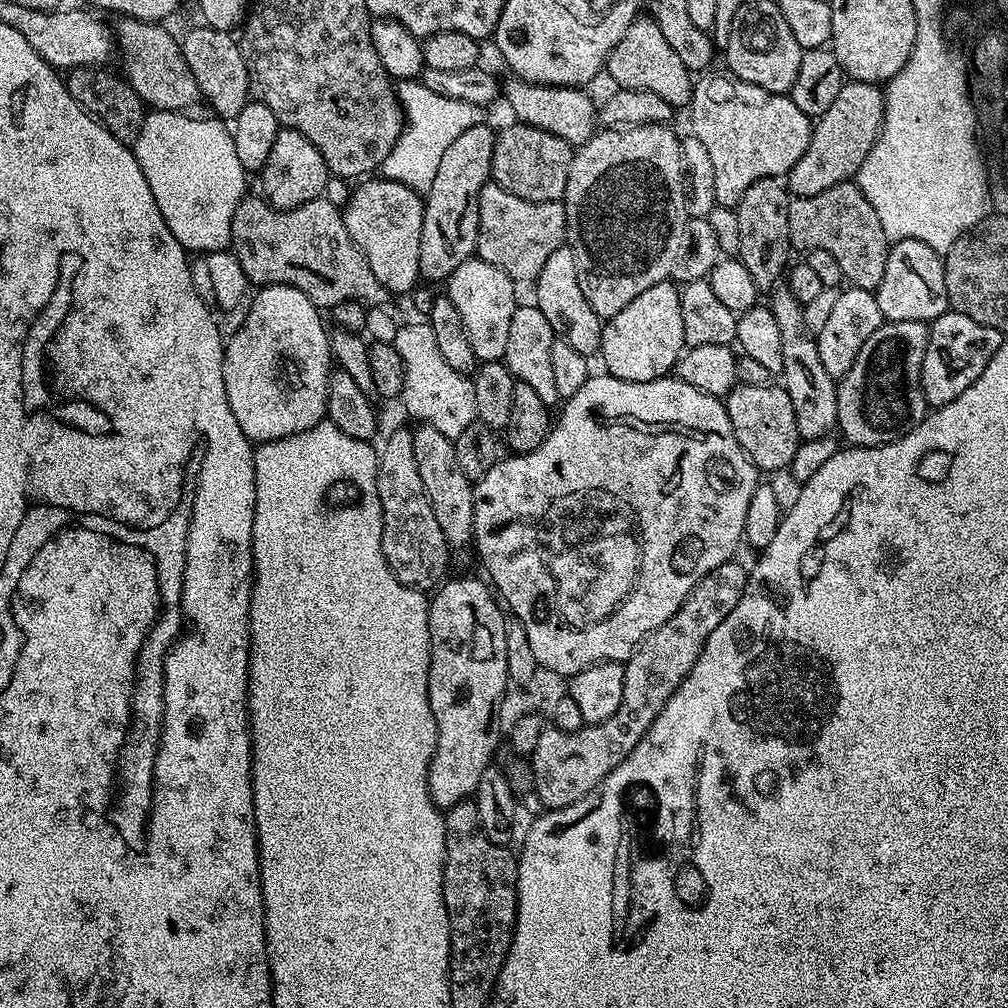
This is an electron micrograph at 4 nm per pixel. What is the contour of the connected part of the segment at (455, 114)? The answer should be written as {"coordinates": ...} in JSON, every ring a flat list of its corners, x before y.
{"coordinates":[[419,79,399,81,394,92,404,114,404,130,378,172,383,179,402,182,402,186,410,186,415,192,427,194,430,182,434,182,438,162,442,162,442,153,449,148,450,142,454,142,454,138,458,138,458,134,462,134,462,130,485,123,485,109,479,104,434,94]]}

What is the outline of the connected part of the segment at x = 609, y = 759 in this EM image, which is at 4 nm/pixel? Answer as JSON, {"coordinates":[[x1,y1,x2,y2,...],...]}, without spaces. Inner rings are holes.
{"coordinates":[[735,559,727,560,722,566,710,570,690,590,690,594,678,606,678,610,658,630,654,630,632,652,624,664,624,681,622,682,622,702,618,710,601,724,589,724,577,732,563,732,548,726,541,731,538,746,534,746,530,763,532,763,532,780,536,783,536,792,544,803,545,809,565,808,578,798,582,798,594,786,598,786,642,742,646,730,658,718,662,706,678,690,678,686,690,674,698,654,706,646,706,638,714,634,718,622,738,606,742,590,746,590,749,569,736,564]]}

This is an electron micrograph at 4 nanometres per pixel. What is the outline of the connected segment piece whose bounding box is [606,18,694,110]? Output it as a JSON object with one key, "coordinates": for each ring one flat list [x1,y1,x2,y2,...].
{"coordinates":[[638,18,622,34,622,42,614,46,608,55,606,65,607,75,612,75,612,80,620,88,629,88,637,92,646,90,650,94,658,94,674,110,687,109,692,102,692,89,694,87,693,73,682,66,682,58,674,54,674,49,666,43,662,30,658,30,658,22,651,18]]}

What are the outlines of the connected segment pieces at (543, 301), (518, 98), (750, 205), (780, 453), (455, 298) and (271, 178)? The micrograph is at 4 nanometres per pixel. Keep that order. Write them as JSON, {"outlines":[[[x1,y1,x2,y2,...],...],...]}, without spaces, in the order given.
{"outlines":[[[567,246,559,248,554,250,554,254,550,254,550,258,546,258,546,266,542,266,542,270,537,274,534,287,536,287,534,303,542,310,542,314,546,314,546,322,550,322,557,337,574,346,578,354,589,358,595,357,600,350,602,321,598,314,594,314,590,302,586,302,582,286,578,286,576,259,571,248]],[[508,78,503,81,502,96,508,99,512,112,521,124,529,124,538,130,546,130,567,144,579,146,593,139,595,128,598,128,598,108,587,96,583,87,563,88,553,84,532,84,528,80]],[[771,176,762,178,742,194,736,203,738,218,738,259,750,272,760,290,772,290,781,283,786,269,789,267,788,252,792,248,790,242,790,226,788,225,788,201,790,193,783,179]],[[737,383,723,397,726,414,730,414,730,426,734,426,738,442,761,473,787,469,802,439,798,434,798,422,794,422,794,402,790,402,790,394,783,386,772,387,768,384,750,386]],[[473,258,462,262,462,266,454,270,454,274,446,281,446,287,450,302,454,302,458,314,462,314,466,338,470,338,470,350,474,350,477,361,503,361,510,335,510,318,514,318,514,310,518,306,514,281,498,266]],[[281,128,274,138,274,147,270,149,270,158,266,158,266,166,258,173,259,191,268,203,278,209,297,208,311,200,321,199,325,195,330,173,322,154,306,138,306,134,298,134,298,130]]]}

